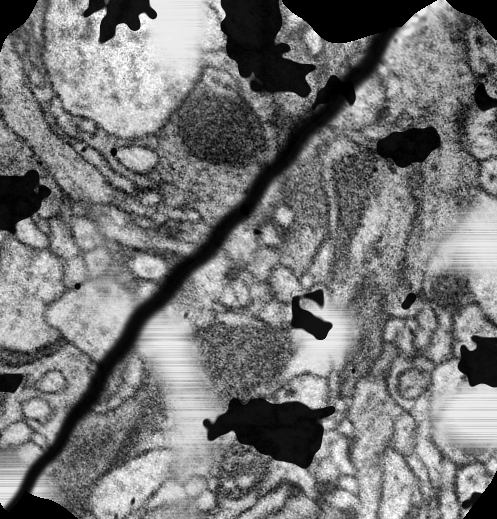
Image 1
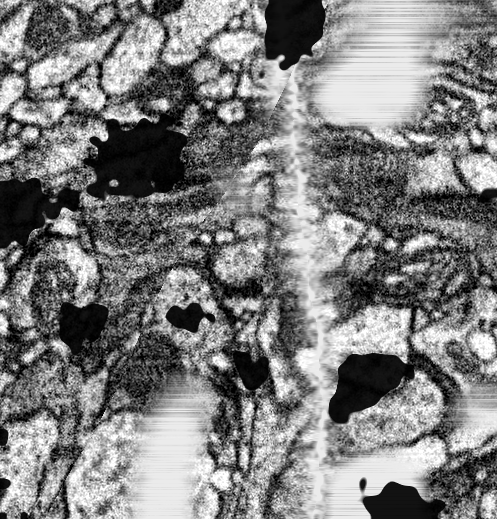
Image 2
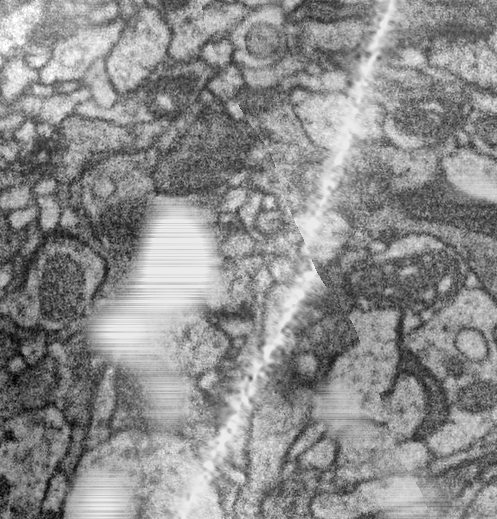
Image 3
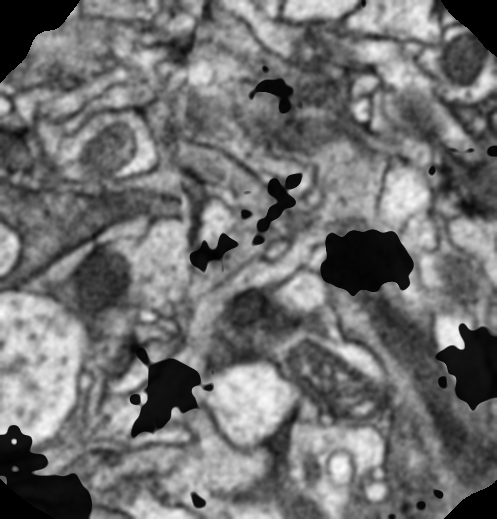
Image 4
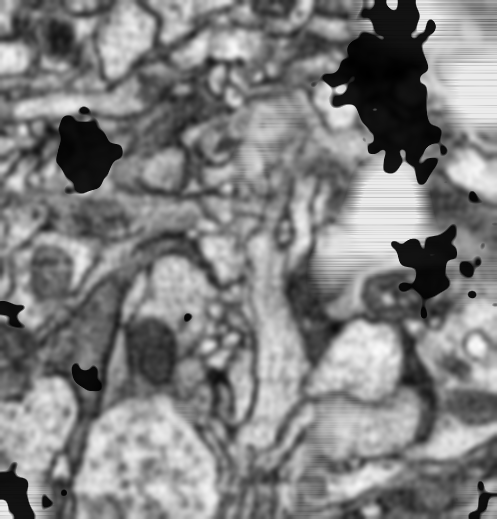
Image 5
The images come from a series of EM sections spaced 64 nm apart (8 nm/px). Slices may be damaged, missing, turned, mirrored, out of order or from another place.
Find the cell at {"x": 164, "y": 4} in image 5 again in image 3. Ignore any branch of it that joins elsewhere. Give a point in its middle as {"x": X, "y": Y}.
{"x": 196, "y": 12}

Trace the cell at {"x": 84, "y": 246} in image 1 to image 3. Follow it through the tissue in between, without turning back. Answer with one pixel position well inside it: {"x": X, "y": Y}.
{"x": 314, "y": 433}

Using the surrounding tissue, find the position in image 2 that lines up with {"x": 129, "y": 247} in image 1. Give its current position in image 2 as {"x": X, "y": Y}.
{"x": 304, "y": 386}

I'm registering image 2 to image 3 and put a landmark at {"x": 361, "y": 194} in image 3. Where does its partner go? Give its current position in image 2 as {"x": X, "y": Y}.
{"x": 370, "y": 192}

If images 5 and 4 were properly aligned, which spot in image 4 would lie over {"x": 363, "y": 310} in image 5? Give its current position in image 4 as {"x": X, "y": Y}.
{"x": 281, "y": 360}

